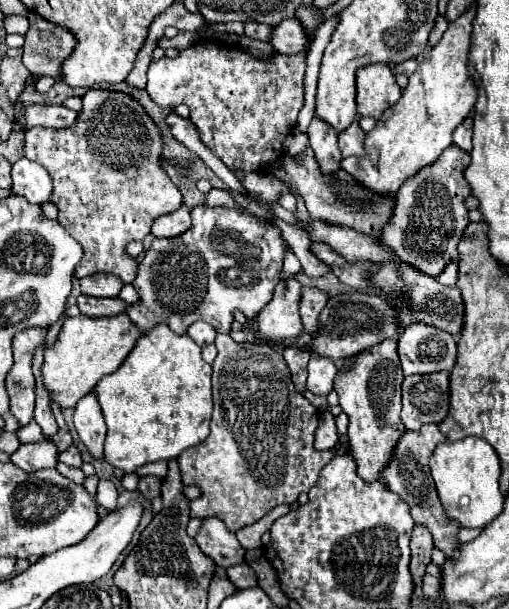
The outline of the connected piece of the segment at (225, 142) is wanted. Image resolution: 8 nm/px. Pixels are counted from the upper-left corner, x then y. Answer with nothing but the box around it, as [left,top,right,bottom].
[156,39,310,171]

